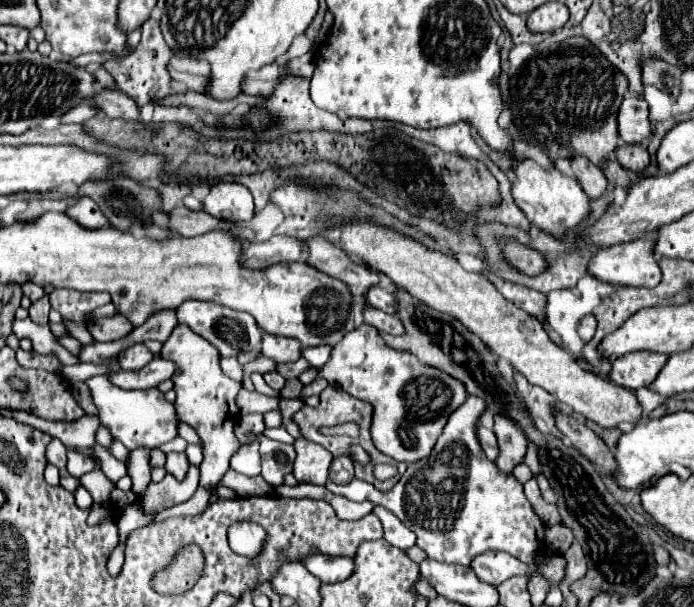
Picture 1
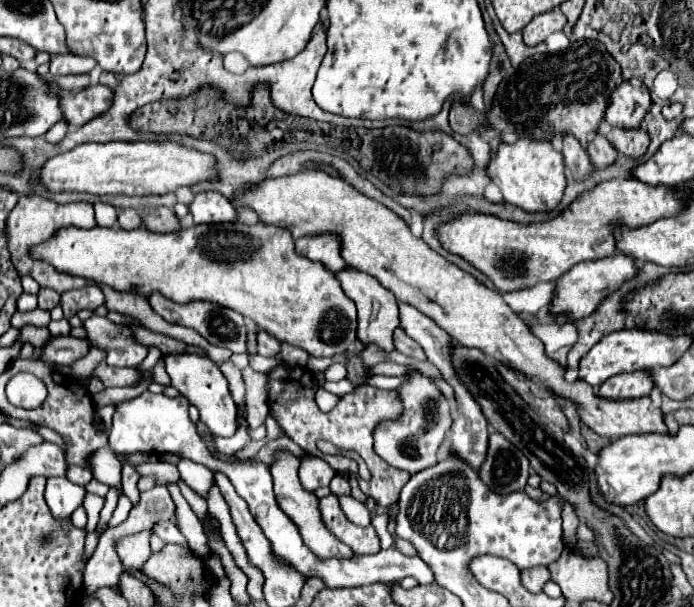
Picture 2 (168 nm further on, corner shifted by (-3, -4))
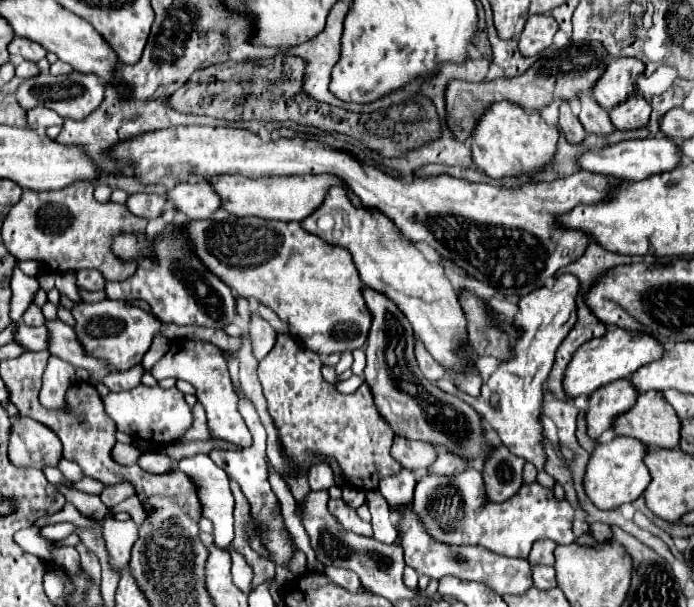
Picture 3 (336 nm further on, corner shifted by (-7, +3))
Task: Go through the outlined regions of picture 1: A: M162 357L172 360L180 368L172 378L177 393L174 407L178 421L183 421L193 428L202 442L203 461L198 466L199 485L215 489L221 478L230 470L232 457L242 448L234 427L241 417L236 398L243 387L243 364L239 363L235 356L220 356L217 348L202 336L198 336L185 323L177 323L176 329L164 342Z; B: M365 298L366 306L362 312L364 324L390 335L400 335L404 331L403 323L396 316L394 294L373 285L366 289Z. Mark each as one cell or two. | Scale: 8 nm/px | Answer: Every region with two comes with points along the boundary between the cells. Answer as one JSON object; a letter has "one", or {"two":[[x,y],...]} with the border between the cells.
{"A":{"two":[[221,356],[218,361],[220,369],[226,375],[240,382]]},"B":{"two":[[366,306],[376,307],[395,315]]}}

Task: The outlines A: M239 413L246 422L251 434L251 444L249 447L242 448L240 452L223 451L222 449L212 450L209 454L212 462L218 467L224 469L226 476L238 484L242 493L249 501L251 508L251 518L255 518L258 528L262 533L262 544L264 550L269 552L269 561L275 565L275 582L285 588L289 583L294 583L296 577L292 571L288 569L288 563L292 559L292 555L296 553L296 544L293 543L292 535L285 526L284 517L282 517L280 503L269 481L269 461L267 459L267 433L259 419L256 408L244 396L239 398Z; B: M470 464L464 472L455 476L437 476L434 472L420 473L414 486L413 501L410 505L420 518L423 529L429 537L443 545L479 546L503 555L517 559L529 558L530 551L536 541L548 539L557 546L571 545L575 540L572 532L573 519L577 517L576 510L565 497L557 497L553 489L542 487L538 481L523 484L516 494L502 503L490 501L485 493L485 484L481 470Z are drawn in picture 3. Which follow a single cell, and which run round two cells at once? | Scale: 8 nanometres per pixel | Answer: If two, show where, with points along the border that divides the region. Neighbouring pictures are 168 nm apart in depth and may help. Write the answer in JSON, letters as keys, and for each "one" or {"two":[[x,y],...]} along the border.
{"A":"one","B":"one"}

